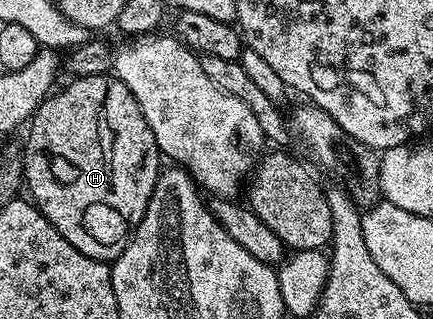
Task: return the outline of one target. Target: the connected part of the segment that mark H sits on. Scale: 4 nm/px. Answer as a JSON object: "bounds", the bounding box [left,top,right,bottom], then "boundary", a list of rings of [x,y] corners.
{"bounds":[23,74,161,262],"boundary":[[[114,74],[81,76],[70,82],[72,84],[65,85],[63,89],[60,87],[54,94],[48,95],[47,99],[39,105],[35,115],[31,117],[29,127],[26,129],[26,132],[28,131],[27,145],[23,148],[23,176],[27,179],[27,188],[31,191],[29,196],[35,207],[58,230],[61,238],[65,238],[65,242],[69,242],[69,246],[77,246],[77,250],[81,250],[81,254],[94,260],[113,262],[125,250],[135,225],[141,222],[141,218],[149,206],[153,186],[161,171],[161,163],[159,164],[161,153],[153,138],[153,130],[149,130],[149,122],[145,122],[145,114],[141,114],[141,106],[137,106],[137,98],[133,98],[129,86],[125,86],[125,82],[121,82],[118,76]]]}

